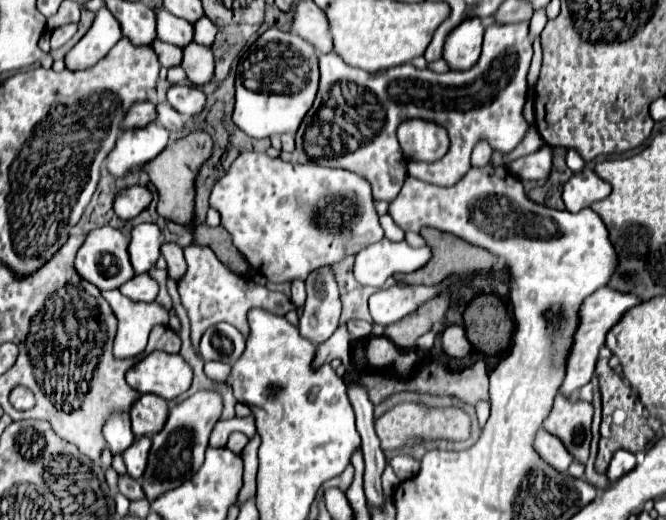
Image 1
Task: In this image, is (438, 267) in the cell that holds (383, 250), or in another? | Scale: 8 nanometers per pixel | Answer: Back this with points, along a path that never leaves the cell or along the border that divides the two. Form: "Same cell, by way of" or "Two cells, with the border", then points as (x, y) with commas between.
Two cells, with the border (394, 276), (400, 273), (410, 274), (426, 266), (426, 263), (429, 263), (432, 258), (432, 250), (429, 245), (426, 245)

